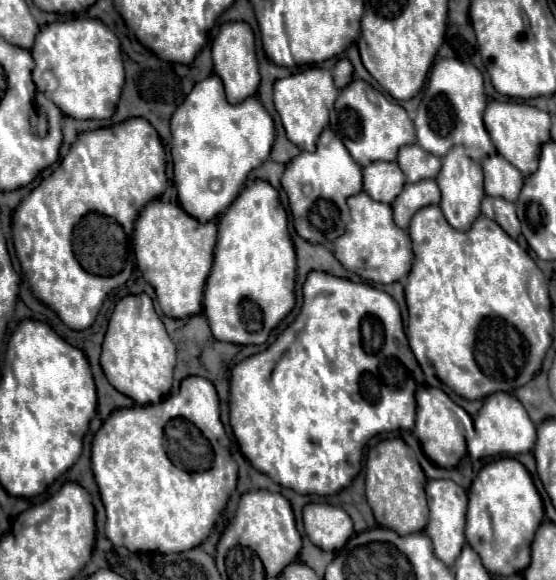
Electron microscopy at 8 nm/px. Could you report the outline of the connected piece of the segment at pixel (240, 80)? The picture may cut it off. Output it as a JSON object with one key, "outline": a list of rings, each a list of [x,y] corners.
{"outline":[[[231,21],[219,29],[213,41],[213,71],[215,75],[221,77],[229,103],[241,103],[243,99],[257,93],[259,69],[257,69],[257,57],[255,57],[255,37],[247,23]]]}

